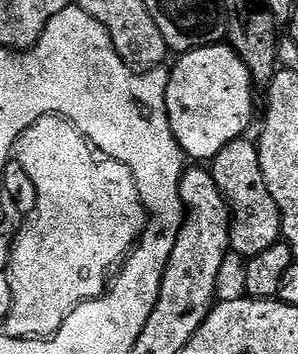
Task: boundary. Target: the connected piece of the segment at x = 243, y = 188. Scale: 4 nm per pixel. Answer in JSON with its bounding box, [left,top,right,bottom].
[212,136,282,259]

